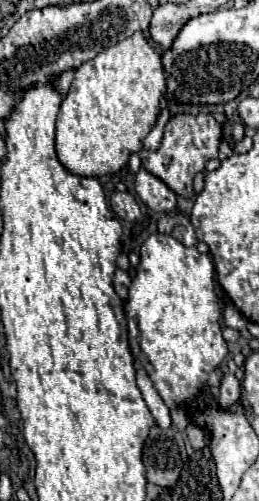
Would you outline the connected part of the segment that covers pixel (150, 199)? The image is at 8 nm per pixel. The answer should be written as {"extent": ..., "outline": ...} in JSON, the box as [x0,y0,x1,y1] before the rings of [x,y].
{"extent":[134,169,176,213],"outline":[[[146,169],[138,171],[134,187],[142,203],[146,203],[150,209],[162,211],[162,213],[176,211],[176,193],[168,189],[166,183],[162,183],[158,177],[148,173]]]}

